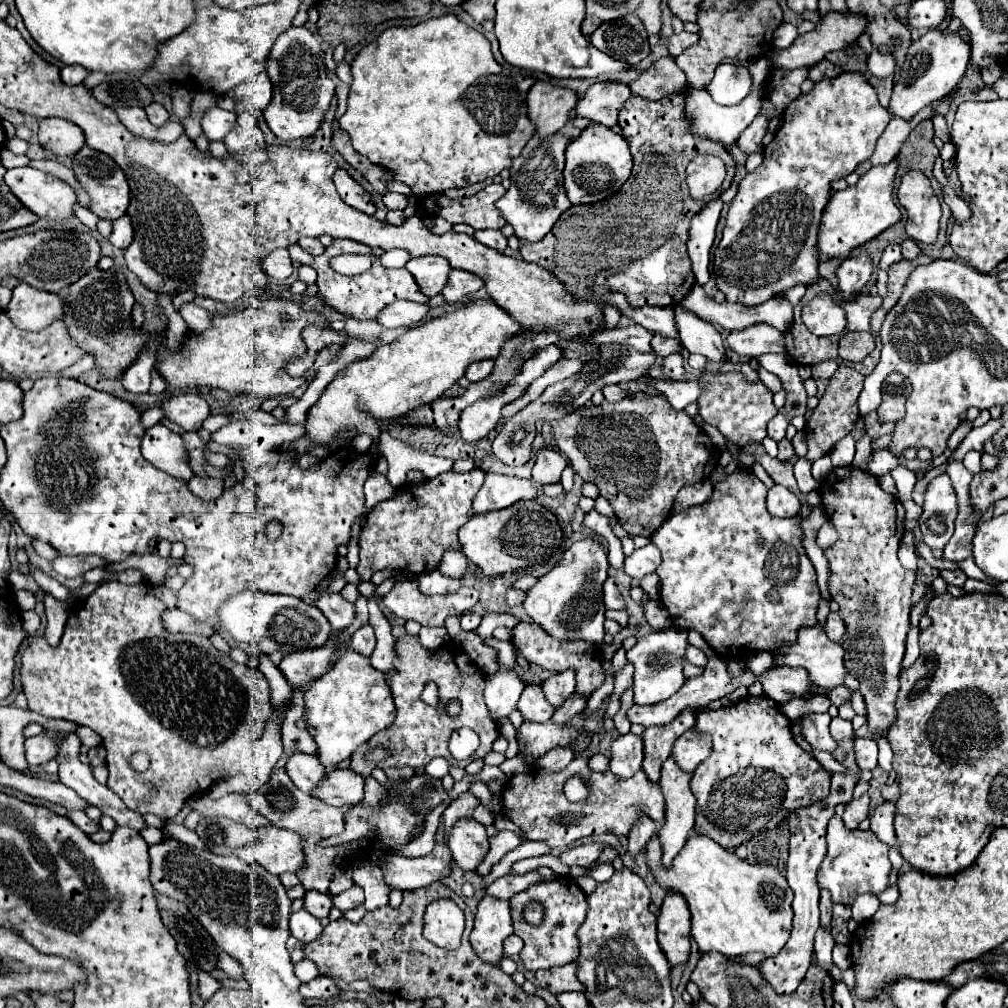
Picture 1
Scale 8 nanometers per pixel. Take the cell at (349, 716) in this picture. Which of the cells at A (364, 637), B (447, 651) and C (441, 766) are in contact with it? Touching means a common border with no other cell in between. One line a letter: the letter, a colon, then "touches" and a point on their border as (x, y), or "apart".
A: touches (359, 652)
B: touches (394, 715)
C: apart

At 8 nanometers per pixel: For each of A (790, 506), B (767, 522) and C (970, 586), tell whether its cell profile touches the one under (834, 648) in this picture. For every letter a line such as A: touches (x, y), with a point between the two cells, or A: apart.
A: apart
B: touches (797, 637)
C: apart

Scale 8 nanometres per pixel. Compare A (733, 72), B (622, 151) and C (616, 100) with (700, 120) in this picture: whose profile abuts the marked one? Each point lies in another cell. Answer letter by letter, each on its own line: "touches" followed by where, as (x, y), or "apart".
A: touches (736, 103)
B: apart
C: apart

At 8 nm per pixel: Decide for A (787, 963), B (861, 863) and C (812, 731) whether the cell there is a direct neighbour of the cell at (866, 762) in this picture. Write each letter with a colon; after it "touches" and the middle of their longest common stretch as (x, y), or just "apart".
A: touches (854, 755)
B: apart
C: apart

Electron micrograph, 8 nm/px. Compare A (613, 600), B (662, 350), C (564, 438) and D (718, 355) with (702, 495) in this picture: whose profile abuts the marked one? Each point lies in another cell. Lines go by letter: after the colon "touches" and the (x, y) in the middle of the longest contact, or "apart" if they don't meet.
A: apart
B: apart
C: touches (685, 486)
D: apart

